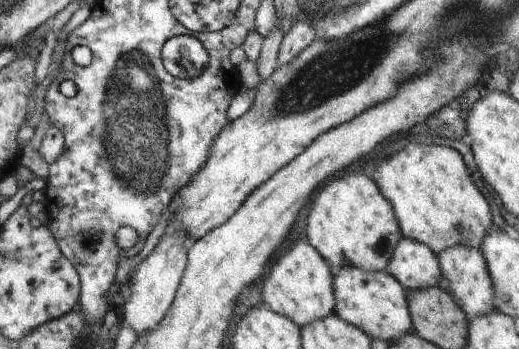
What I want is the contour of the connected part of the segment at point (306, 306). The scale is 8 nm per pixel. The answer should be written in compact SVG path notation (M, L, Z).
M297 241L271 265L261 287L261 299L271 311L288 317L299 327L305 327L317 319L335 314L333 276L334 270L309 242Z

